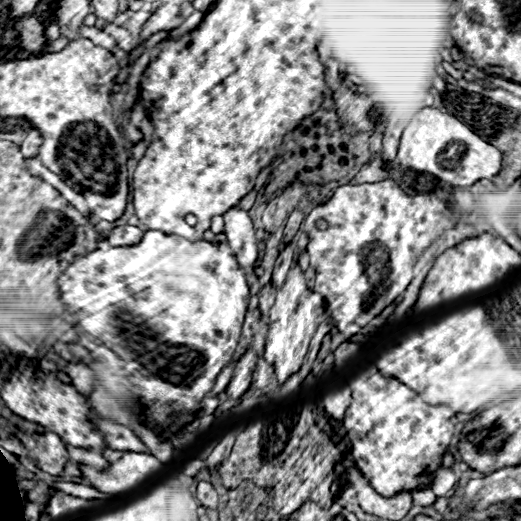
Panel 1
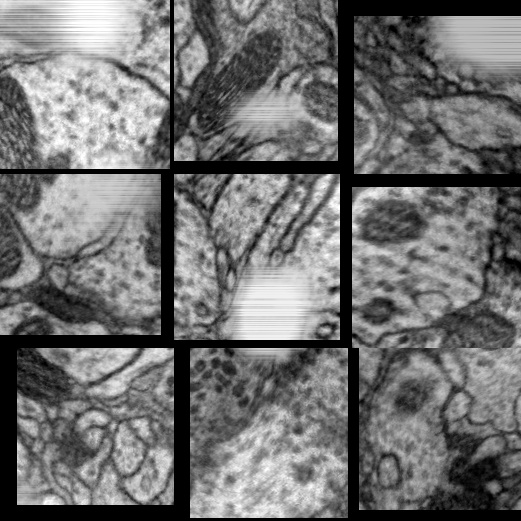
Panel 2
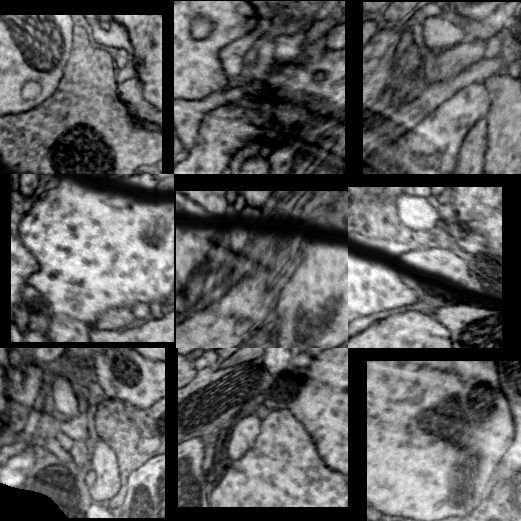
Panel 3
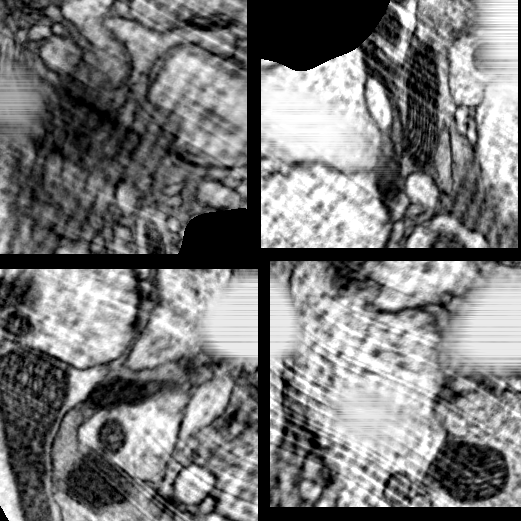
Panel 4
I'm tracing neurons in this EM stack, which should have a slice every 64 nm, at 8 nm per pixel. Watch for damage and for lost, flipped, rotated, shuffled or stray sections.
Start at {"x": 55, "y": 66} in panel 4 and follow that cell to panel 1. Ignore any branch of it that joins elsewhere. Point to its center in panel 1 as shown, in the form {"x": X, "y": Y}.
{"x": 239, "y": 233}

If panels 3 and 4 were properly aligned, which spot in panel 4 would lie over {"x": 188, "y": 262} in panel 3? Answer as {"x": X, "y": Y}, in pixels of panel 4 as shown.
{"x": 325, "y": 441}

